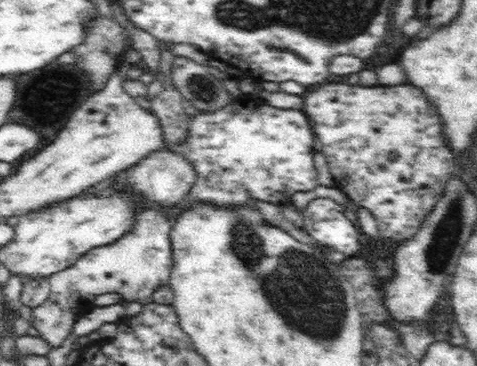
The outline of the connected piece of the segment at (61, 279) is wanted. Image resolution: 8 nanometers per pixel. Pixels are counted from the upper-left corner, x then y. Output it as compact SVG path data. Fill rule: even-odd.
M168 146L109 178L105 185L110 185L111 191L127 193L137 199L130 229L117 240L82 254L75 264L65 270L45 278L50 286L50 294L40 306L33 309L34 327L31 332L41 336L51 347L61 346L67 338L71 338L76 320L79 314L83 314L83 310L80 310L82 304L92 302L96 296L106 292L121 294L124 303L151 304L155 290L168 286L170 282L170 230L173 221L166 216L166 210L189 194L195 180L196 173L191 164Z

